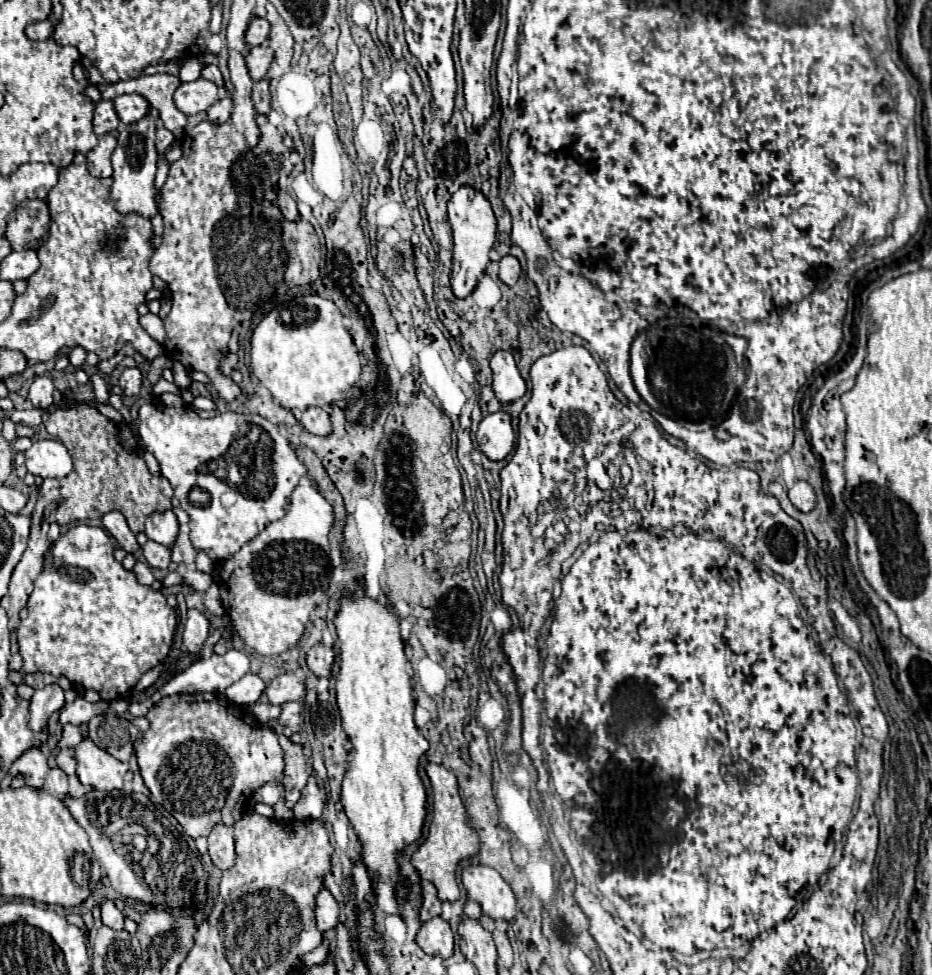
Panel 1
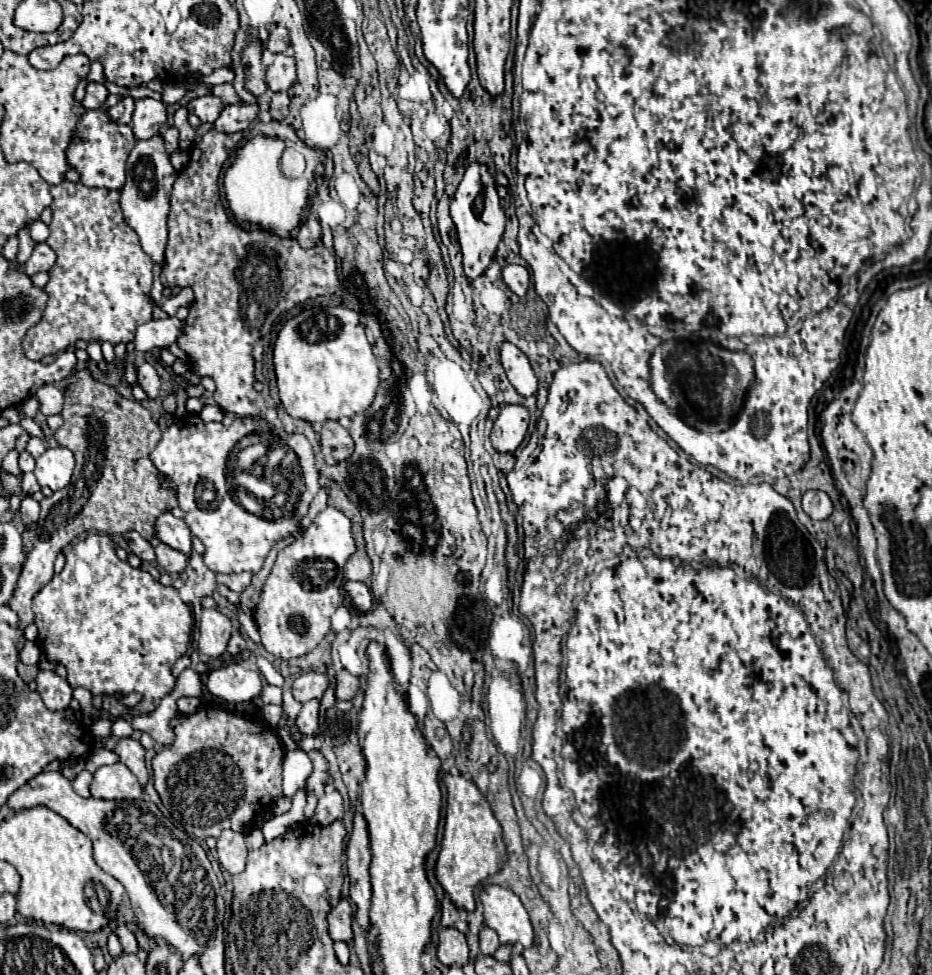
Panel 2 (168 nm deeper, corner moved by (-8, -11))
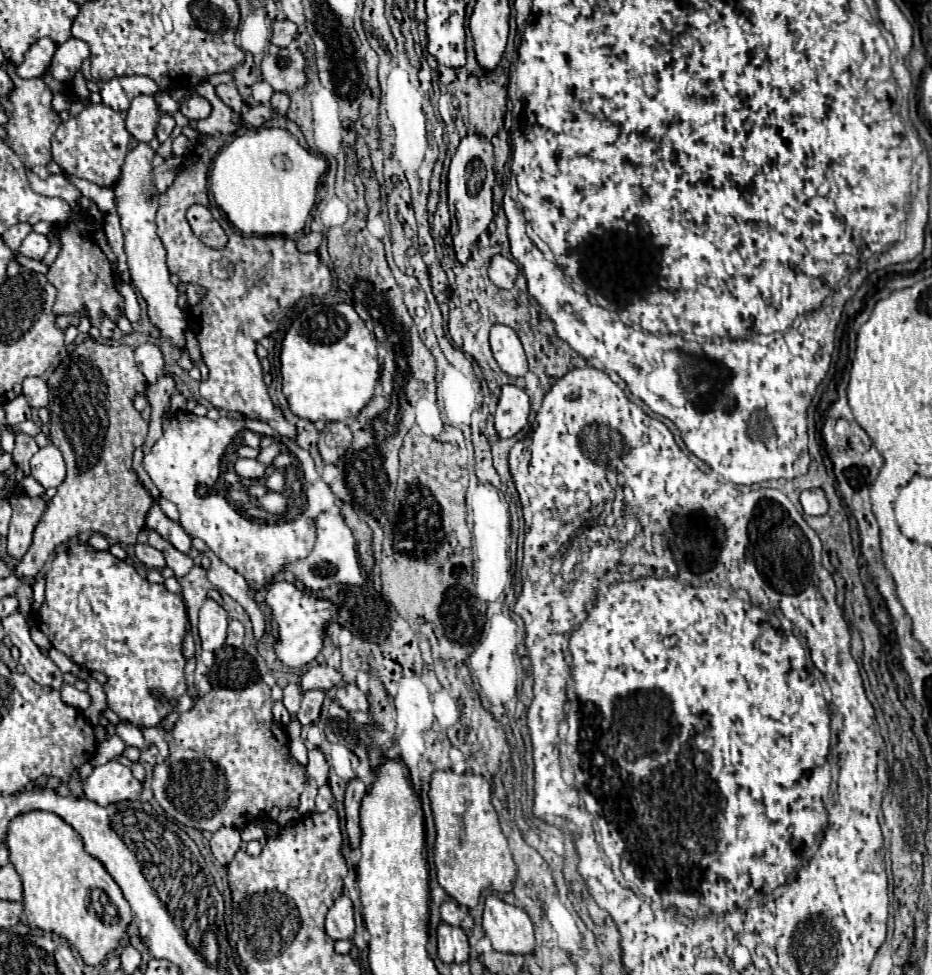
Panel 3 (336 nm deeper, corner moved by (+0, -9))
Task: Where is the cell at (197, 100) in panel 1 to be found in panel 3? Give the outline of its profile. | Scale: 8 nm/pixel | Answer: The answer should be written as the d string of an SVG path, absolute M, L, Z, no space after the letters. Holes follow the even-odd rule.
M192 95L192 97L186 99L184 105L180 105L180 111L184 113L184 117L198 121L198 119L206 119L210 115L212 107L210 107L210 103L204 97Z

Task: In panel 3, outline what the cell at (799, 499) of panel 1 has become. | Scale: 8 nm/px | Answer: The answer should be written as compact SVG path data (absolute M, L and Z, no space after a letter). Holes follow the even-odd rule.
M822 489L802 491L800 503L802 503L806 515L824 515L828 511L828 501L826 501L826 495Z

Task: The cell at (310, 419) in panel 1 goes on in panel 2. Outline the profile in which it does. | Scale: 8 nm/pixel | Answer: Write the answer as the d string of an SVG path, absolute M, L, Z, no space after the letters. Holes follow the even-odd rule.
M324 421L320 431L320 445L328 465L348 459L354 451L354 441L338 421Z

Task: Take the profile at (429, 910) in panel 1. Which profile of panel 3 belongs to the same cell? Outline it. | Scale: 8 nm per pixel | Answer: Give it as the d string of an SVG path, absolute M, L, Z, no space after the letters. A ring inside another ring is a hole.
M454 899L452 901L446 901L440 907L440 913L442 913L442 921L446 921L450 925L462 925L464 919L466 919L466 913L460 909L460 905Z

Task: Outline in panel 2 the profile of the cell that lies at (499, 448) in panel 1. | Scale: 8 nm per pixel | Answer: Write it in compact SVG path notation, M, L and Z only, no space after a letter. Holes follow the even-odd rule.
M506 405L494 421L490 441L498 453L512 453L528 431L528 411L518 405Z

